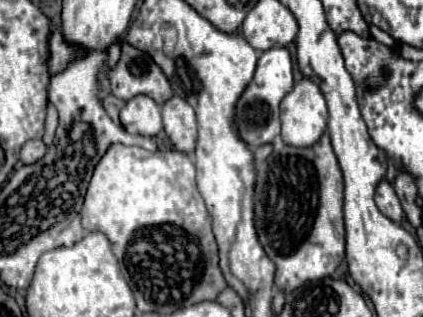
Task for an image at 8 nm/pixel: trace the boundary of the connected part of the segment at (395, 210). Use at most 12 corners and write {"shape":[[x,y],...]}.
{"shape":[[382,181],[376,189],[378,209],[394,223],[404,209],[392,185]]}

